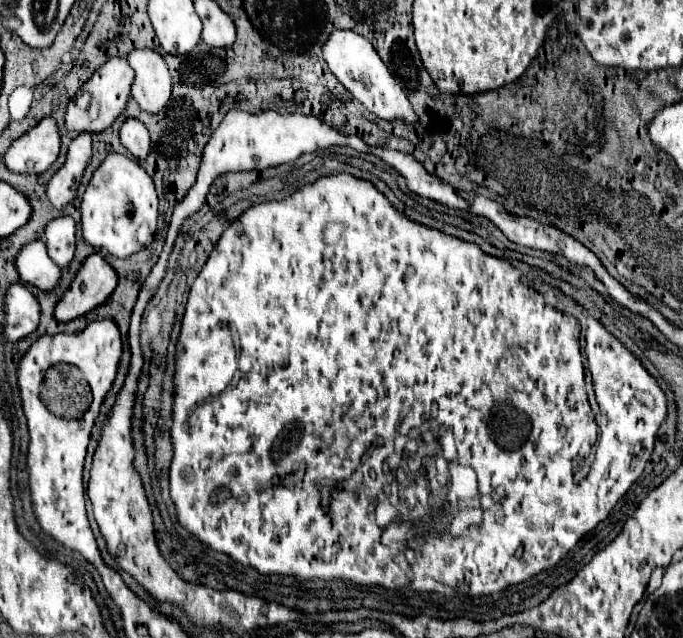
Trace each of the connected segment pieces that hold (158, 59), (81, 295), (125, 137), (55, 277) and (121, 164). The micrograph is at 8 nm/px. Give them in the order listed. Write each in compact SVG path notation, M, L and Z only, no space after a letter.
M131 51L127 63L135 71L135 81L131 87L131 97L147 113L157 113L171 95L171 77L165 59L153 51Z
M95 253L81 263L81 269L71 281L71 287L57 301L53 315L57 321L71 321L79 315L85 315L91 309L103 305L115 287L117 273L99 253Z
M125 119L119 131L119 139L123 147L137 159L145 159L145 155L149 153L149 147L151 147L149 131L139 119Z
M39 239L33 243L27 243L19 251L15 259L15 269L23 283L29 283L41 291L53 289L61 277L61 269L49 259L47 247Z
M109 153L95 169L81 199L83 239L107 255L127 259L153 241L157 215L159 211L153 179L127 155Z

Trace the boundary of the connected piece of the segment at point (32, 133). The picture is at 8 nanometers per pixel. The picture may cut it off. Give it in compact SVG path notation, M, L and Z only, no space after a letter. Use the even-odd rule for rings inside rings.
M45 117L39 125L15 139L1 163L19 175L39 175L47 171L59 155L59 127L53 117Z

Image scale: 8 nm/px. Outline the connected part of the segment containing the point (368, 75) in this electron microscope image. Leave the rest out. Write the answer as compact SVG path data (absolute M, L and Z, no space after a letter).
M333 31L327 41L323 43L323 59L329 65L331 73L337 77L337 81L357 99L361 101L371 113L375 113L381 119L401 119L407 123L413 123L417 117L413 115L413 109L409 107L409 101L393 75L389 73L387 65L381 61L373 45L355 31Z

